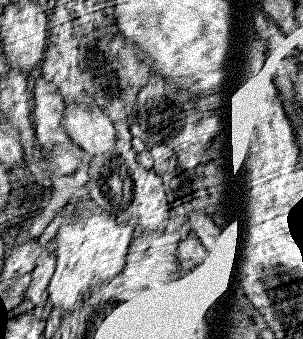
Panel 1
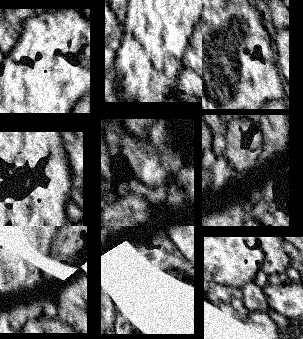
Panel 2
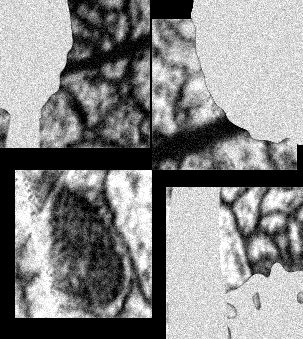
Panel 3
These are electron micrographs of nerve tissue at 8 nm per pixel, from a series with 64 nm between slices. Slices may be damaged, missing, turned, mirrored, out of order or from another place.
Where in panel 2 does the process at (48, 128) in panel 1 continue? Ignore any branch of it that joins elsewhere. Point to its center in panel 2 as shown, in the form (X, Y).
(274, 127)

